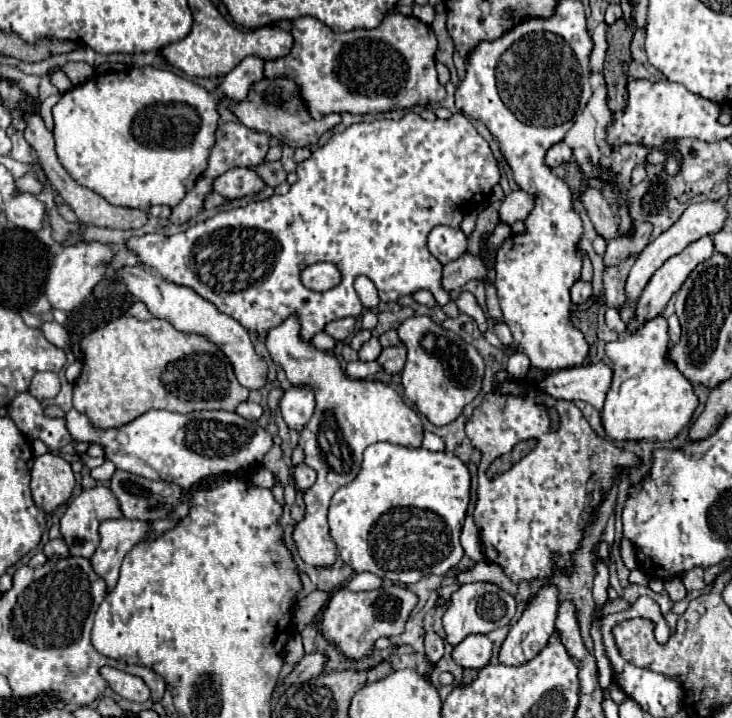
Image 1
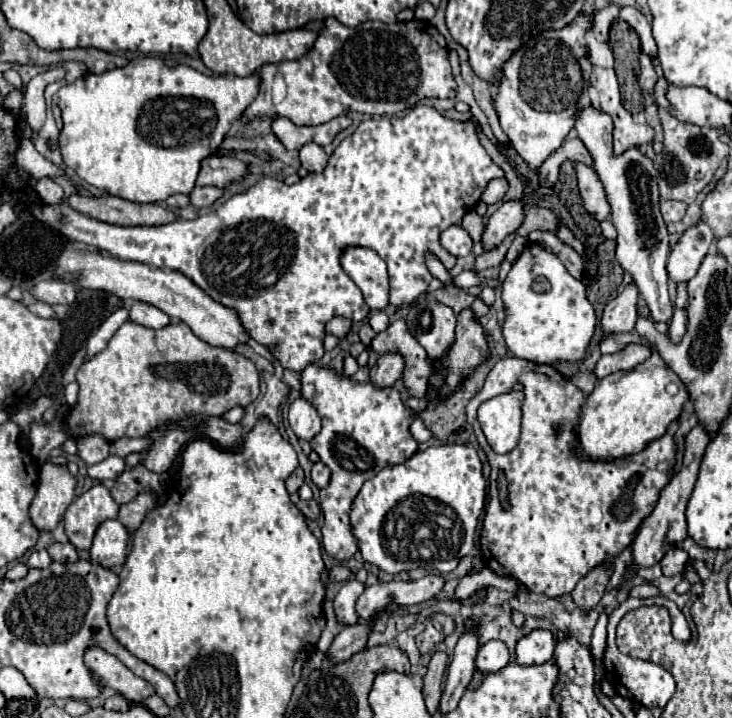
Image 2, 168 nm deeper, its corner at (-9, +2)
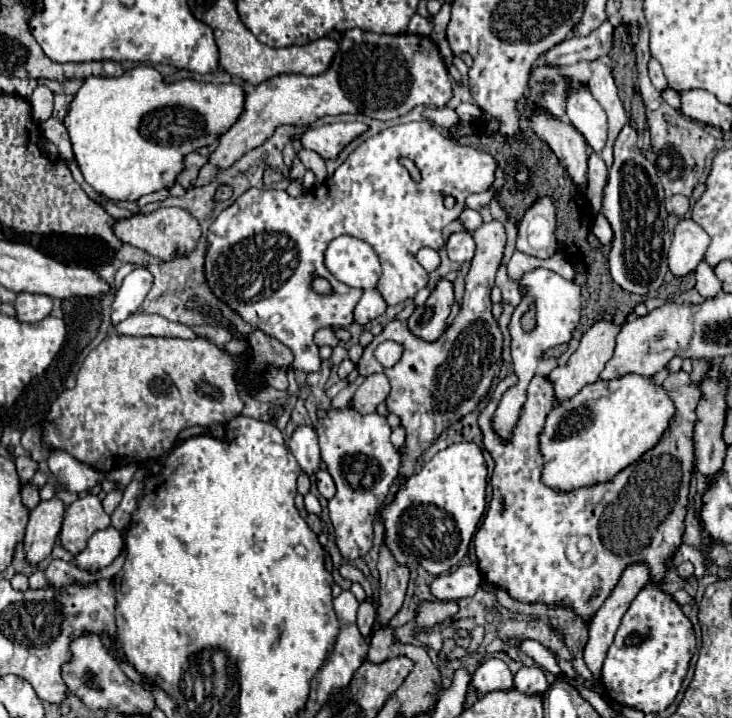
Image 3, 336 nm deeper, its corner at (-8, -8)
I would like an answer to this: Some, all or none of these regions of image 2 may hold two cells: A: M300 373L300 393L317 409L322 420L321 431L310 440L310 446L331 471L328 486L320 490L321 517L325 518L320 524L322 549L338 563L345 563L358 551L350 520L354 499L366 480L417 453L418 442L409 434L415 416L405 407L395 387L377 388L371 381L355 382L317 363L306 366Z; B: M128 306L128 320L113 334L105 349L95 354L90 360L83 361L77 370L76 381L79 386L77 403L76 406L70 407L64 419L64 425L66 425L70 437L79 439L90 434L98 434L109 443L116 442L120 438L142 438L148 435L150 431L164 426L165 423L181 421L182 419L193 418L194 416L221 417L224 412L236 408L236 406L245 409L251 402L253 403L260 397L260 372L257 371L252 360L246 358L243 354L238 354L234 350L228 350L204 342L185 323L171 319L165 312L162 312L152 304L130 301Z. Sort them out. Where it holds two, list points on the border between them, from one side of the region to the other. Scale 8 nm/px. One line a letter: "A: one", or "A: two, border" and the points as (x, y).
A: one
B: two, border (128, 320), (130, 319), (155, 329), (173, 320)

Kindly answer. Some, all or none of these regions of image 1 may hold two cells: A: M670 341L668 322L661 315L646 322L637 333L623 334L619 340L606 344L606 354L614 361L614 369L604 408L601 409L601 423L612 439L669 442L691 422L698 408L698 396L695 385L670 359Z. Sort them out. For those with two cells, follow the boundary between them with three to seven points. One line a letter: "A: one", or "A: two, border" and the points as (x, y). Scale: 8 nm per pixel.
A: one

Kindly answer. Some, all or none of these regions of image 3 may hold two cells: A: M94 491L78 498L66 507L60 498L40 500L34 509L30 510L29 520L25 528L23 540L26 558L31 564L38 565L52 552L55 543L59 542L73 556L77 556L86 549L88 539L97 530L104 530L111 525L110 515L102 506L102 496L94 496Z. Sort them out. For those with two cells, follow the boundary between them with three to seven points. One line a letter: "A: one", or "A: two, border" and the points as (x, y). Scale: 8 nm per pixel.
A: two, border (66, 507), (59, 530), (58, 541)

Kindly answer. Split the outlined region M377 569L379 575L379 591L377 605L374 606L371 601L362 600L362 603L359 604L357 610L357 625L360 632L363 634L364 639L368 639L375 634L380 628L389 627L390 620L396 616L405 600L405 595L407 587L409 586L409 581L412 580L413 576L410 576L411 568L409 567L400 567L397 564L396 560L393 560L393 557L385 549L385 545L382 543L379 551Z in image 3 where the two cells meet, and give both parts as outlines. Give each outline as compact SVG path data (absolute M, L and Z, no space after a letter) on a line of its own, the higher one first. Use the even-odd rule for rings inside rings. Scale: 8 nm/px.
M382 543L379 551L377 569L379 575L379 591L377 601L377 612L373 626L371 626L371 634L375 634L380 628L389 627L390 620L396 616L405 600L409 581L413 576L410 576L411 568L400 567L396 560L385 549Z
M362 600L357 610L357 625L360 632L363 634L364 639L369 638L371 634L371 626L373 626L375 620L375 614L377 607L372 604L371 601Z

